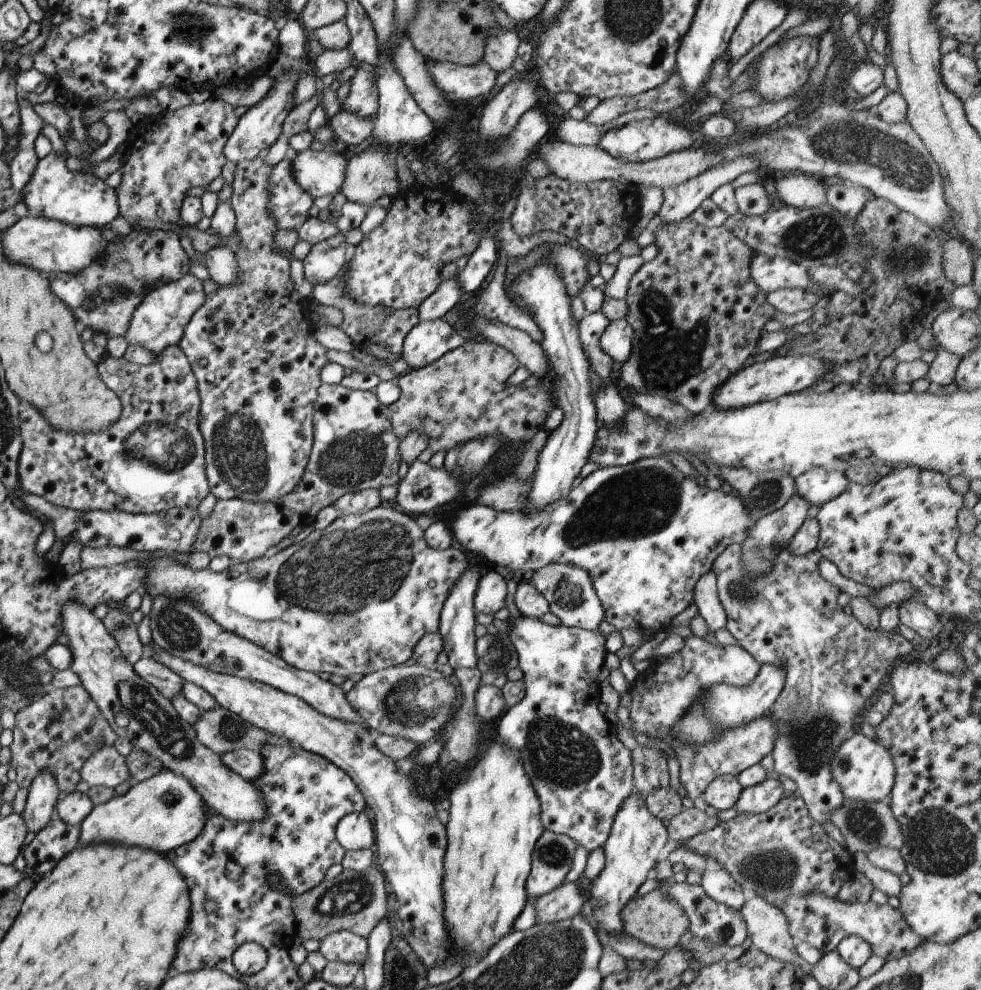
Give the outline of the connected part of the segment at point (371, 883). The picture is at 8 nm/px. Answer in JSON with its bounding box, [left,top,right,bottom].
[291,866,385,941]

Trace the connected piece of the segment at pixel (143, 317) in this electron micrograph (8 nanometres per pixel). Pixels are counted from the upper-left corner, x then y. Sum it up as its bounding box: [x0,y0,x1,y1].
[123,273,205,362]

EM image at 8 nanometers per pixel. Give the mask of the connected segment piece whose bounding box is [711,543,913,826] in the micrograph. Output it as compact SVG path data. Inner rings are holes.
M729 544L712 563L716 577L716 592L725 614L727 632L744 648L759 666L771 664L785 672L782 692L771 705L769 718L775 722L777 738L771 748L772 770L776 775L793 780L798 795L807 807L809 816L819 826L843 804L839 786L831 778L829 764L837 746L856 730L863 711L873 700L873 694L883 674L907 658L912 645L901 635L885 630L863 628L852 615L845 615L837 605L840 592L818 574L818 553L813 550L804 556L792 556L785 549L777 552L772 570L764 576L750 580L740 568L740 546Z

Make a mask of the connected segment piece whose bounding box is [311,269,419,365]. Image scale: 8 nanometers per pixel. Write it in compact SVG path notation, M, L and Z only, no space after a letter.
M341 269L331 280L323 284L312 285L311 300L315 305L333 306L341 311L342 322L338 326L343 334L346 334L357 350L365 350L371 354L379 363L388 365L393 360L401 357L402 342L405 335L413 326L419 322L416 308L391 310L383 306L363 306L353 302L347 294L343 294L343 269Z

